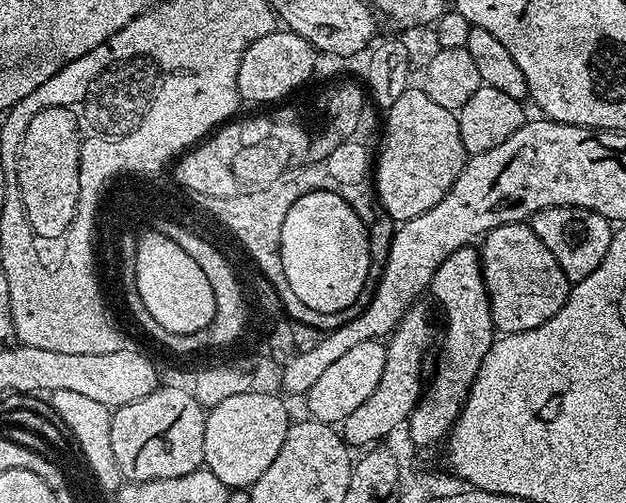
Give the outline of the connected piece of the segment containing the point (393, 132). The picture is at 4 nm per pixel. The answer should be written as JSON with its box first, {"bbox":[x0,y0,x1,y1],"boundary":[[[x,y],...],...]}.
{"bbox":[374,85,466,221],"boundary":[[[416,85],[409,86],[408,90],[402,93],[402,97],[398,97],[398,101],[394,101],[394,105],[387,108],[386,115],[388,115],[388,120],[385,118],[382,123],[382,142],[379,144],[378,158],[374,163],[374,191],[378,196],[378,203],[382,211],[389,214],[392,219],[395,221],[413,219],[414,217],[418,217],[418,213],[426,213],[426,209],[434,209],[434,205],[438,205],[438,201],[442,201],[442,197],[446,197],[446,193],[450,189],[450,185],[454,185],[458,173],[462,173],[466,162],[466,152],[462,145],[460,121],[457,112],[450,109],[442,109],[442,105],[437,105],[425,91]]]}

